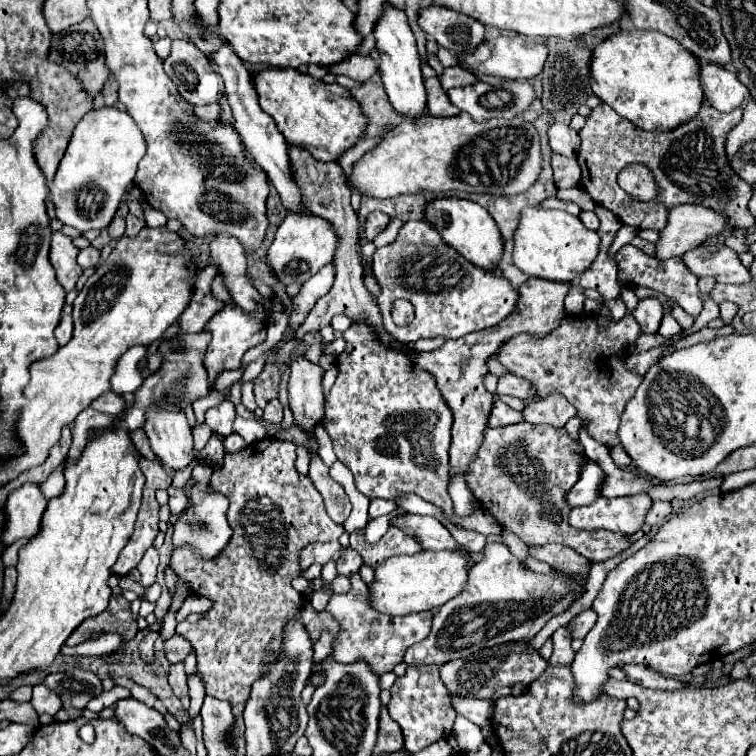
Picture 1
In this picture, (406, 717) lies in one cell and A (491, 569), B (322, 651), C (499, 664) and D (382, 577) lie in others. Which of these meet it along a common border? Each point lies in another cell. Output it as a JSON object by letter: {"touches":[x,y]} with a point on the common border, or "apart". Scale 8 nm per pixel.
{"A":{"touches":[424,664]},"B":"apart","C":{"touches":[443,679]},"D":"apart"}

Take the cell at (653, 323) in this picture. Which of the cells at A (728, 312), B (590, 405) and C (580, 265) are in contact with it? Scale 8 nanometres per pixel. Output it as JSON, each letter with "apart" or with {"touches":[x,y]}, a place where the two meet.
{"A":"apart","B":{"touches":[638,322]},"C":"apart"}

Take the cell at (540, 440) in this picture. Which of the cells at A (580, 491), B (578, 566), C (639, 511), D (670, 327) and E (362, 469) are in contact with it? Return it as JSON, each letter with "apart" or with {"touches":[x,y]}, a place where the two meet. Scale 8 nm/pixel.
{"A":{"touches":[574,484]},"B":{"touches":[565,546]},"C":{"touches":[593,530]},"D":"apart","E":{"touches":[492,517]}}

